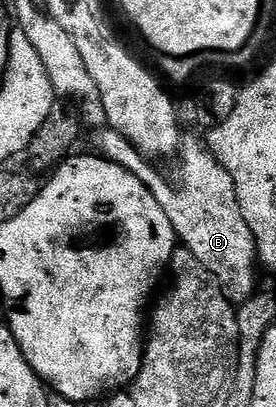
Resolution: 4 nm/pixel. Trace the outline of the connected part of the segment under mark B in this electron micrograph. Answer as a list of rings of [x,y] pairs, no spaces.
[[[108,127],[102,128],[101,133],[97,137],[97,149],[96,152],[102,157],[106,157],[108,161],[114,161],[119,167],[123,167],[127,171],[131,171],[131,175],[138,177],[142,183],[149,188],[155,195],[155,199],[159,203],[159,207],[163,207],[163,211],[167,211],[167,219],[171,219],[171,227],[177,233],[177,240],[184,248],[191,251],[191,255],[195,255],[195,259],[199,259],[199,263],[203,263],[203,267],[207,267],[207,271],[211,271],[211,275],[215,275],[215,279],[223,287],[225,292],[225,298],[233,302],[234,306],[243,304],[245,301],[250,301],[253,298],[253,294],[258,292],[259,285],[257,285],[257,269],[259,270],[259,258],[257,256],[257,244],[255,239],[251,235],[251,227],[247,227],[247,219],[243,219],[243,211],[239,207],[239,199],[237,198],[237,192],[235,191],[235,179],[231,179],[229,172],[221,166],[215,159],[215,155],[210,151],[208,144],[204,140],[201,141],[189,141],[189,139],[182,140],[181,148],[179,150],[179,162],[181,166],[177,169],[177,182],[168,181],[159,170],[156,169],[154,162],[150,158],[145,157],[139,152],[132,143],[122,135],[119,131],[110,129]]]

